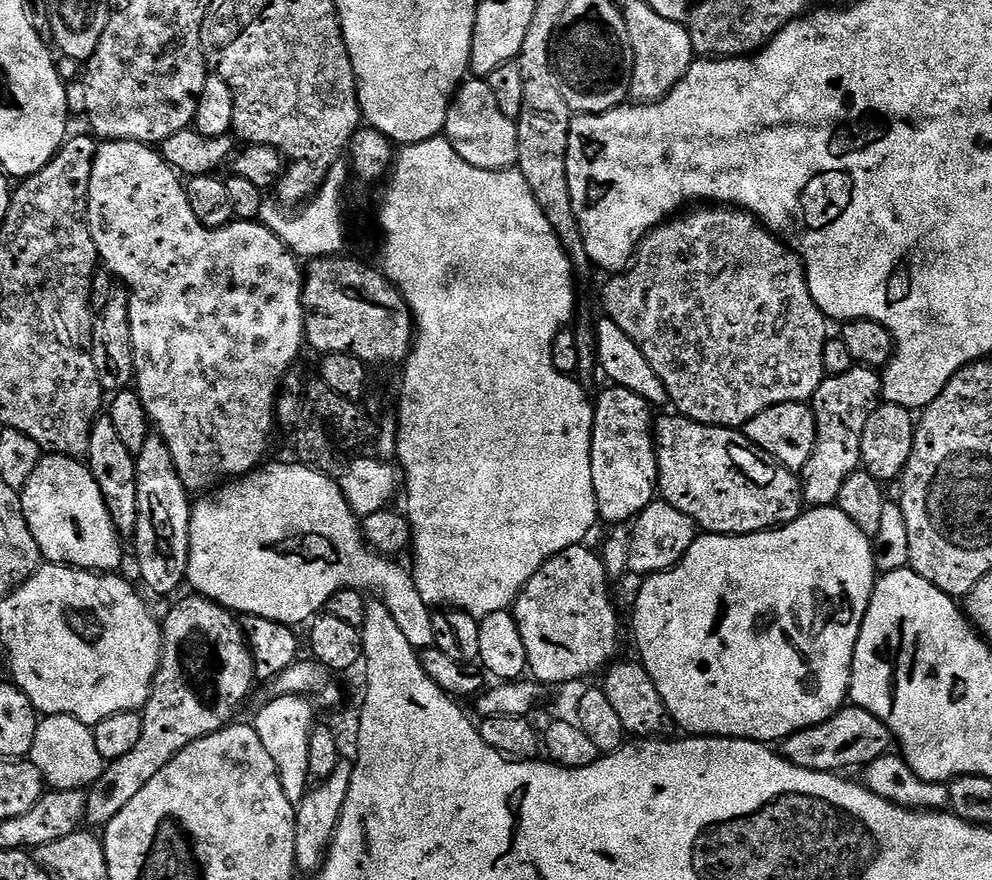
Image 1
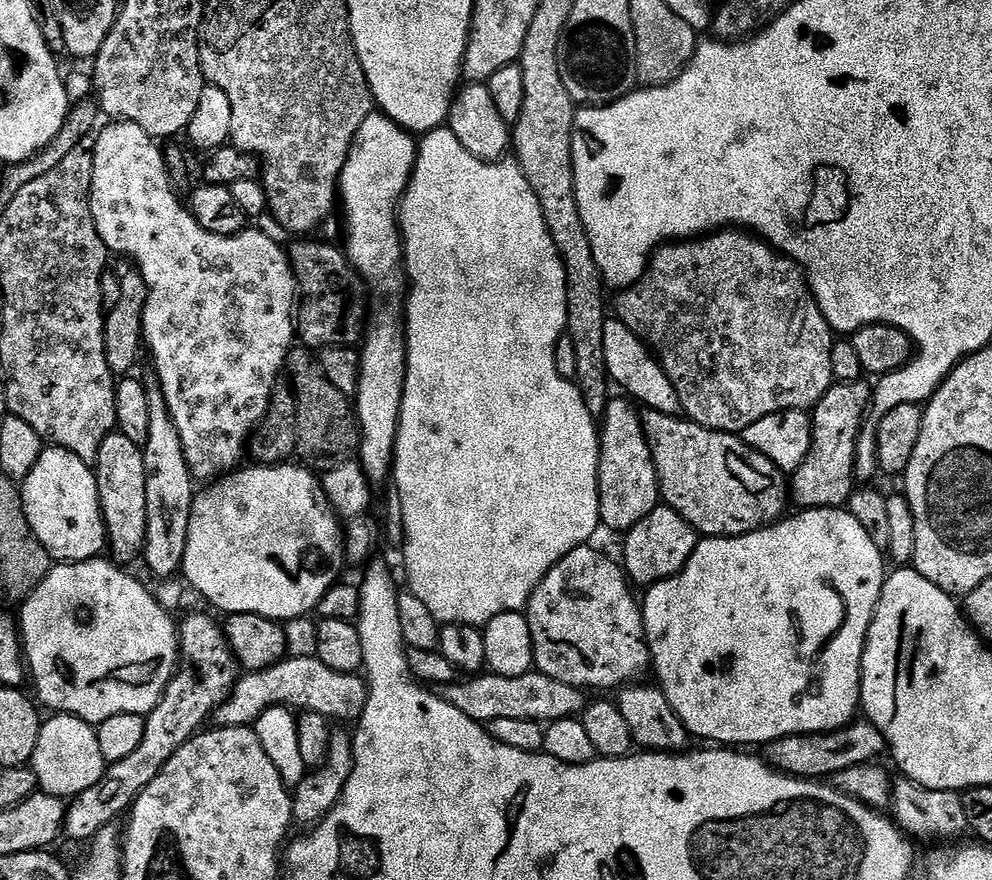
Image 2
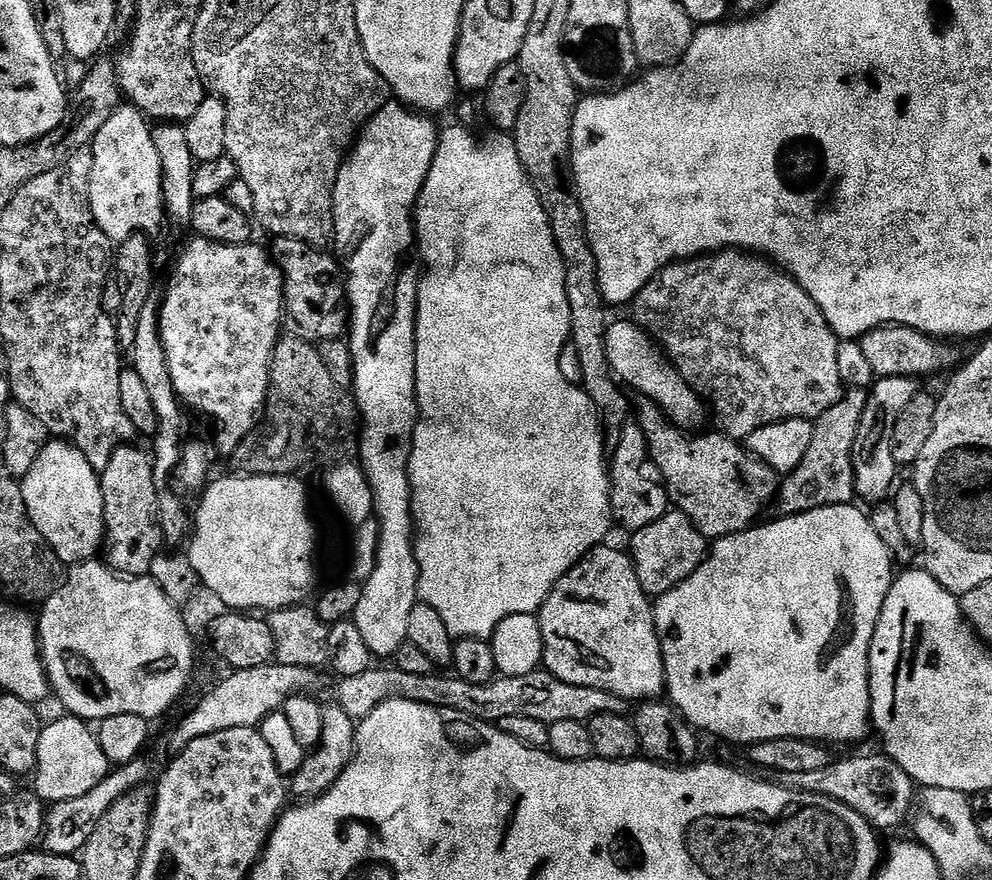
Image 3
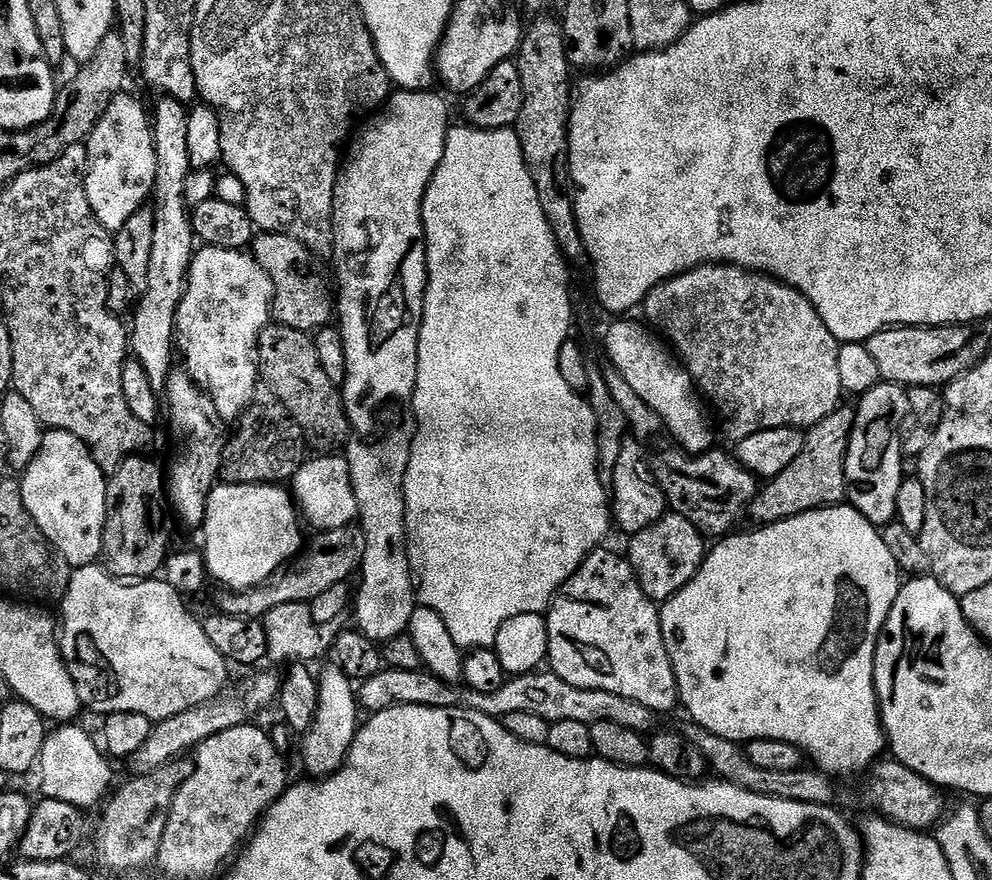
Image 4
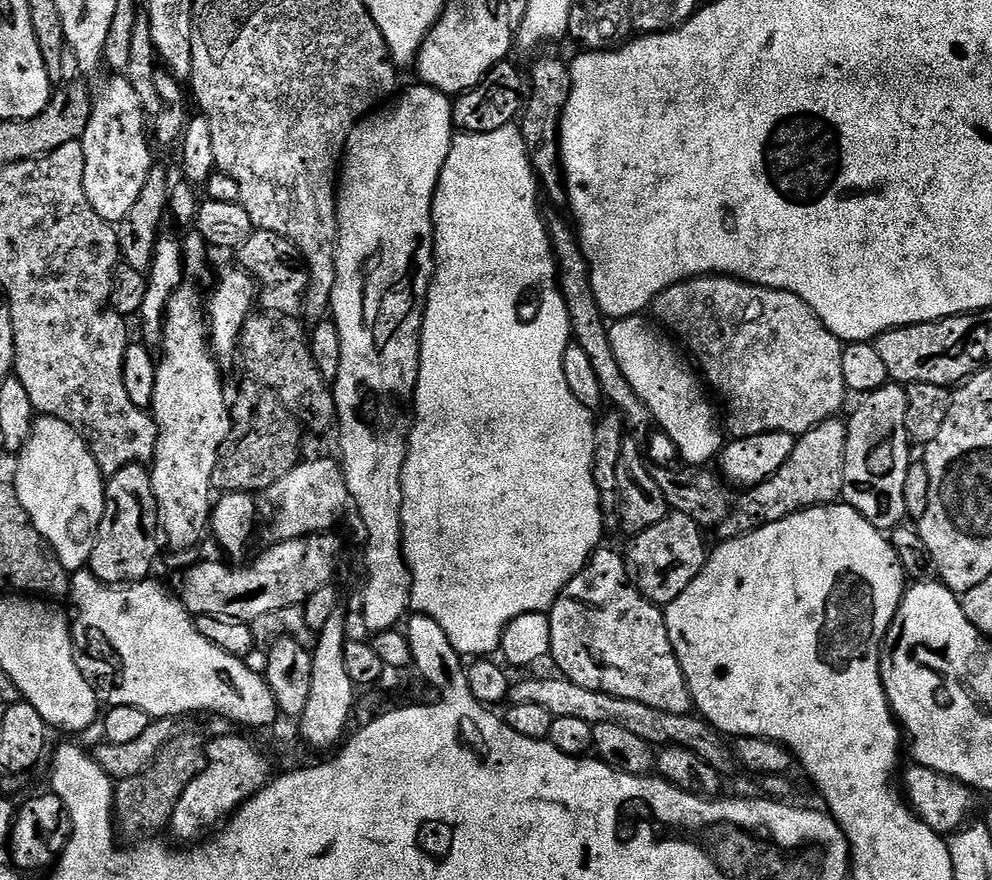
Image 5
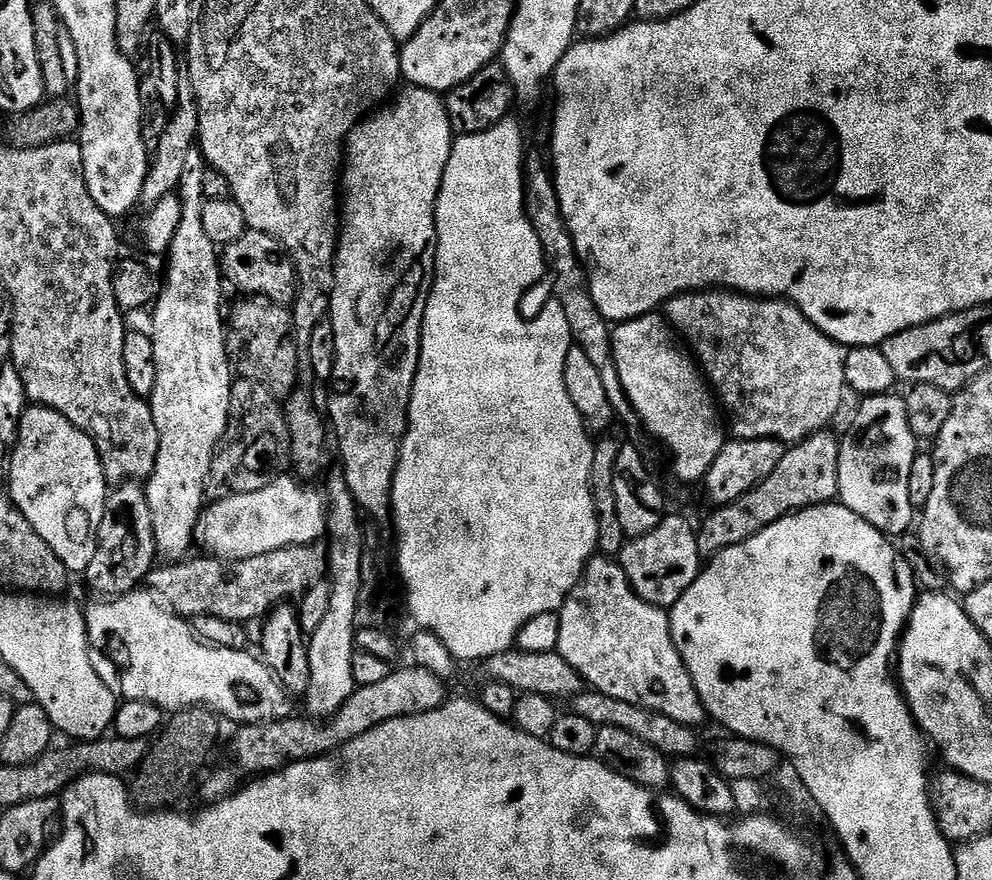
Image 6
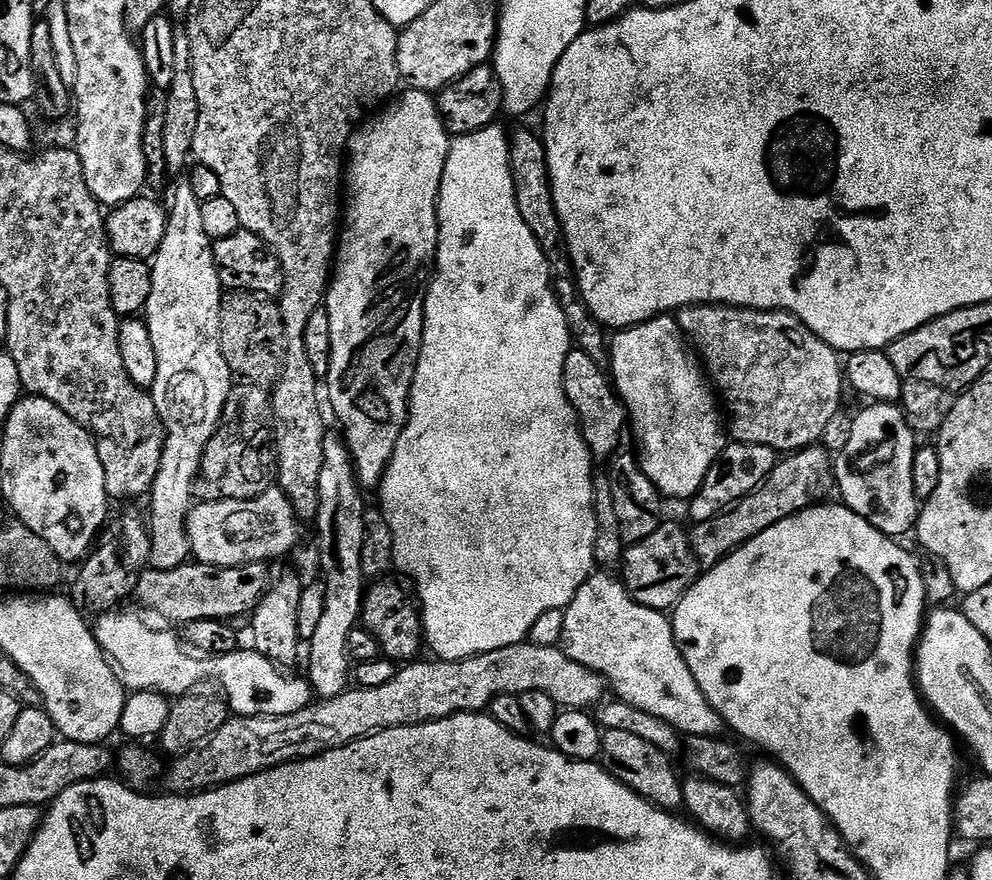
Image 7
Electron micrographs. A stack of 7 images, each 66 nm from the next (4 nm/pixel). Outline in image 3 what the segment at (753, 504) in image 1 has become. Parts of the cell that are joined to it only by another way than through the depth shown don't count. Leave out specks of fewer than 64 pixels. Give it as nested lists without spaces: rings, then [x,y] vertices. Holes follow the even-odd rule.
[[[637,395],[635,399],[630,404],[634,422],[646,438],[648,453],[662,474],[664,489],[675,511],[686,514],[712,542],[753,527],[761,519],[760,511],[777,499],[776,471],[757,460],[743,443],[716,430],[689,435],[685,429],[676,427],[650,398]]]

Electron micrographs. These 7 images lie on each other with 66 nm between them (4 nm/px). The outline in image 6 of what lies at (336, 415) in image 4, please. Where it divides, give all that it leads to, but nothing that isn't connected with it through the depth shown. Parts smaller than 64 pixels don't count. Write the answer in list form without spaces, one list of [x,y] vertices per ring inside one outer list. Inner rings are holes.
[[[248,296],[241,300],[244,301],[233,306],[232,316],[230,312],[226,320],[228,361],[232,364],[233,373],[241,380],[253,380],[266,386],[266,390],[270,390],[278,398],[287,397],[297,387],[296,371],[300,368],[300,360],[302,364],[301,355],[299,358],[296,354],[297,341],[292,331],[291,311],[285,305],[270,302],[264,296]]]

